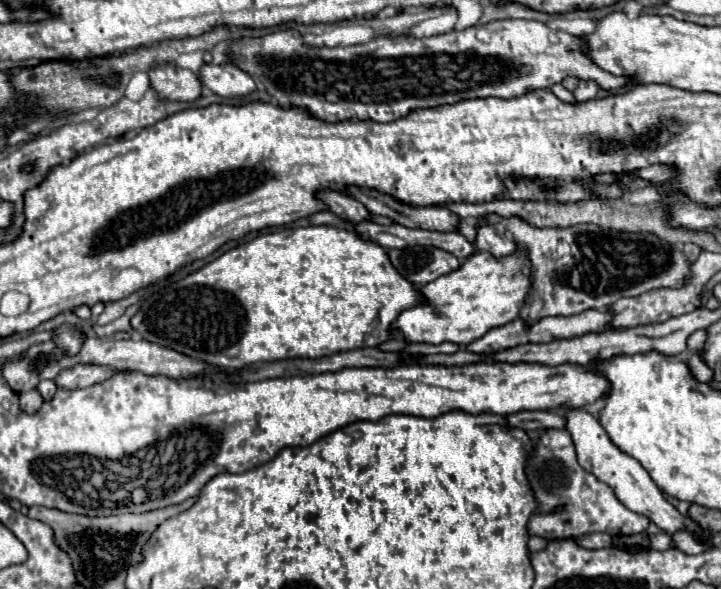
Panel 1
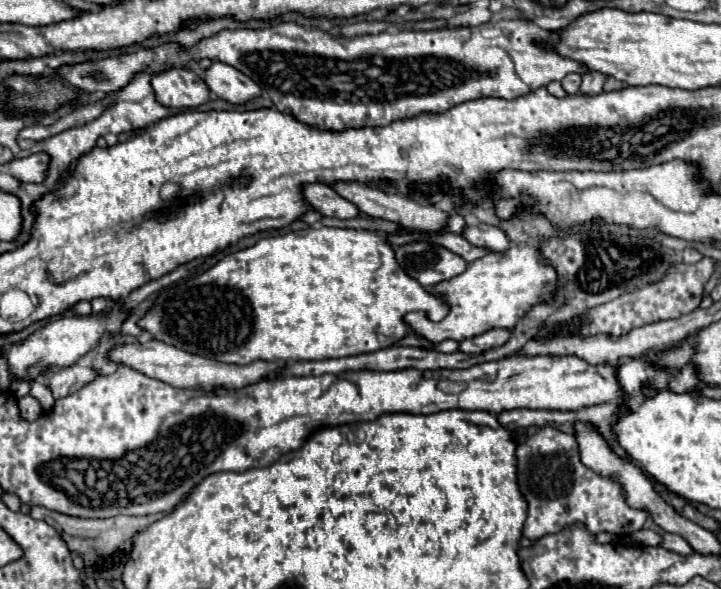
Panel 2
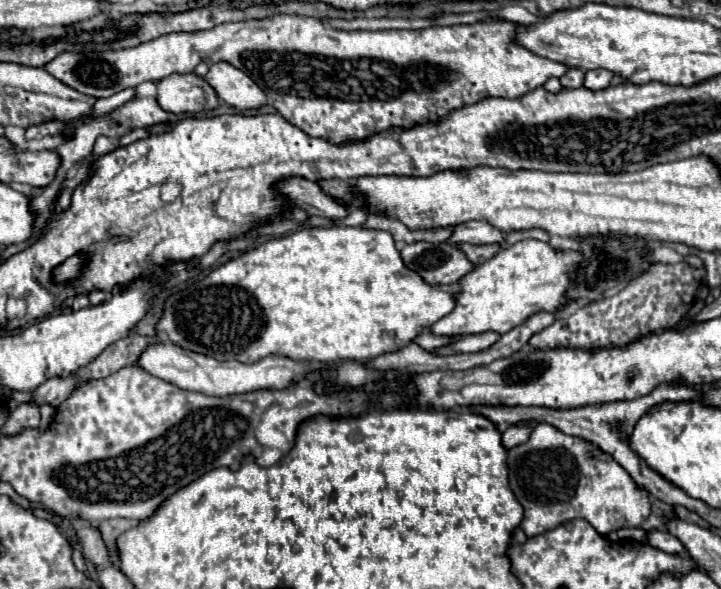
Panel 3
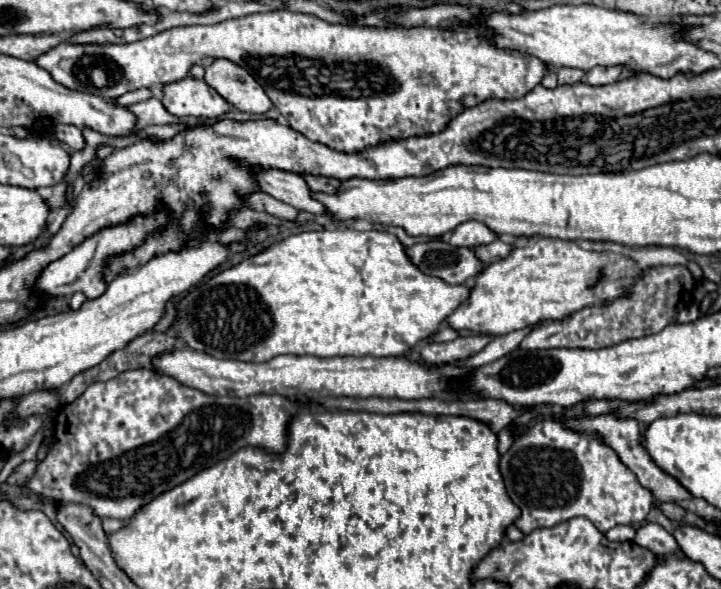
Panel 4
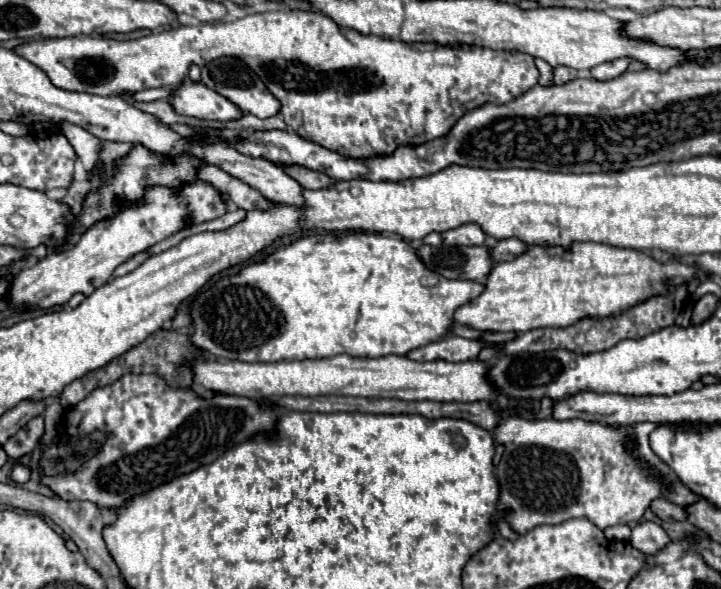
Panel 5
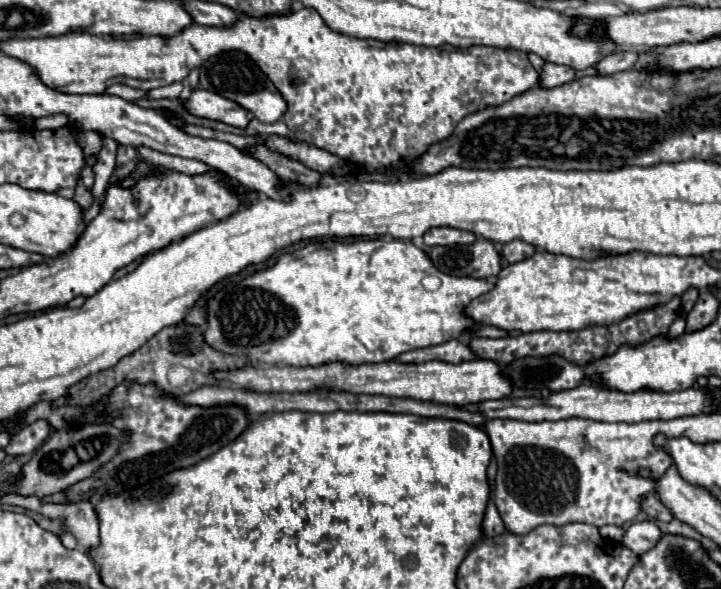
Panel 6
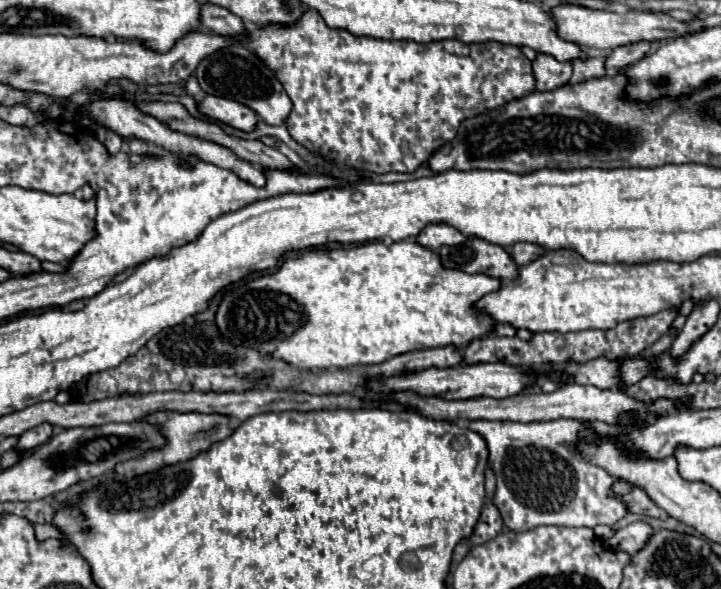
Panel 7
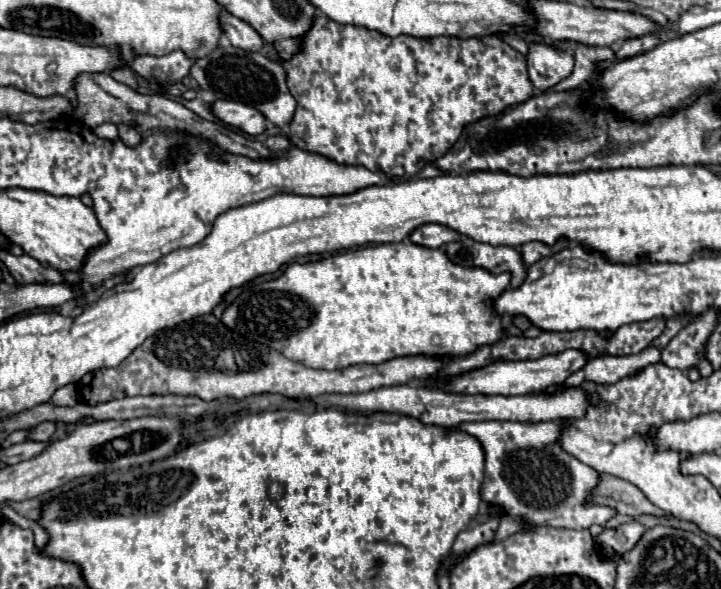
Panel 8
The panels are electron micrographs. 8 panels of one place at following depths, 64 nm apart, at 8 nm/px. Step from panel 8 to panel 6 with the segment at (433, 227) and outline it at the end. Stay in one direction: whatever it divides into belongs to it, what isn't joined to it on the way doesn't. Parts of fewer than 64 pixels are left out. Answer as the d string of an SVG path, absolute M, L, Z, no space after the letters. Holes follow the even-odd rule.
M432 228L424 234L424 246L454 246L454 244L472 244L476 240L474 232L454 230L454 228Z

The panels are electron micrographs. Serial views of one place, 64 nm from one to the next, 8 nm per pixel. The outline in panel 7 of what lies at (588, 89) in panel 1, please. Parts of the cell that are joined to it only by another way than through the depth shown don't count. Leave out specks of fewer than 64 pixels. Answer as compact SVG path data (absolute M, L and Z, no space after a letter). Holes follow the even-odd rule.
M638 42L638 44L628 44L628 46L620 46L614 48L604 62L606 70L624 70L632 64L636 64L638 60L644 58L644 54L648 52L650 44L648 42Z

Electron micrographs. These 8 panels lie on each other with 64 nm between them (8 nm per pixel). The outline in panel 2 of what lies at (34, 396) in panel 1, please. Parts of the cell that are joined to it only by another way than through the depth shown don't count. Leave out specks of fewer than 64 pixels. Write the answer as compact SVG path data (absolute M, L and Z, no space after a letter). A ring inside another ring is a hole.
M30 394L18 400L18 408L20 408L22 418L26 418L26 420L36 420L42 414L40 402L34 396L30 396Z

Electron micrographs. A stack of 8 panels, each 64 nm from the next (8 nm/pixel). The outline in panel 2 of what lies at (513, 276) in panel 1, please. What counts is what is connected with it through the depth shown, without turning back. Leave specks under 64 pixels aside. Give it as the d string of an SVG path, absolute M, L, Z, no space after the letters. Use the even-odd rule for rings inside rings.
M512 246L502 254L486 252L480 260L470 262L460 276L436 284L434 294L450 306L444 320L432 322L426 312L410 312L404 316L404 322L416 336L422 336L432 344L448 338L460 342L492 328L514 328L534 304L544 300L550 302L556 294L556 272L544 264L538 248Z

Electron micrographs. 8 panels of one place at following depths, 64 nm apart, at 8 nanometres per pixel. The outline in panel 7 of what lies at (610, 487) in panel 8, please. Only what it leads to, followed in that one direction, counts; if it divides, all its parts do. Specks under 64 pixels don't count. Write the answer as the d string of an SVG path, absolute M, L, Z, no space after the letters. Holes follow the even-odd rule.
M616 482L614 484L614 492L616 494L622 494L624 502L630 506L630 510L634 514L646 514L646 516L652 516L652 518L660 518L660 520L666 520L666 510L662 510L660 506L656 506L652 502L652 498L642 490L642 488L634 488L630 482Z

